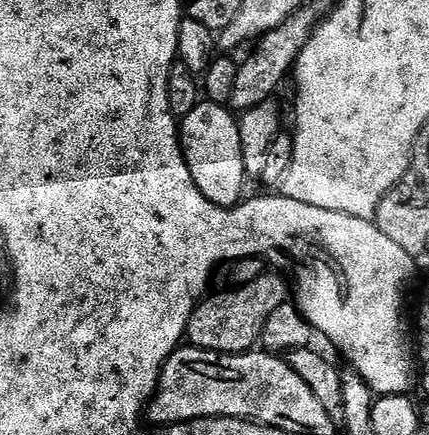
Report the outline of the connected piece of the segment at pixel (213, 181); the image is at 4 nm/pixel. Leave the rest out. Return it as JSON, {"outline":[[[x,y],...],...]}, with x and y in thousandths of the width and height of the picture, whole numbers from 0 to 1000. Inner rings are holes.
{"outline":[[[471,230],[457,241],[452,257],[443,257],[443,267],[434,267],[417,283],[415,297],[420,340],[429,347],[429,366],[462,441],[471,441],[471,451],[480,451],[490,469],[534,478],[557,474],[573,446],[573,402],[552,264],[531,244]]]}

